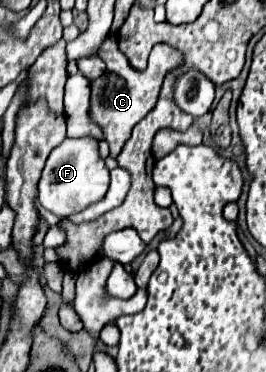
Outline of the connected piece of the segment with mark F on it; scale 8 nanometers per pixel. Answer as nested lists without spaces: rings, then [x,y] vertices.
[[[65,138],[47,158],[39,180],[39,204],[65,218],[95,204],[109,186],[109,170],[99,156],[99,142],[93,138]]]

